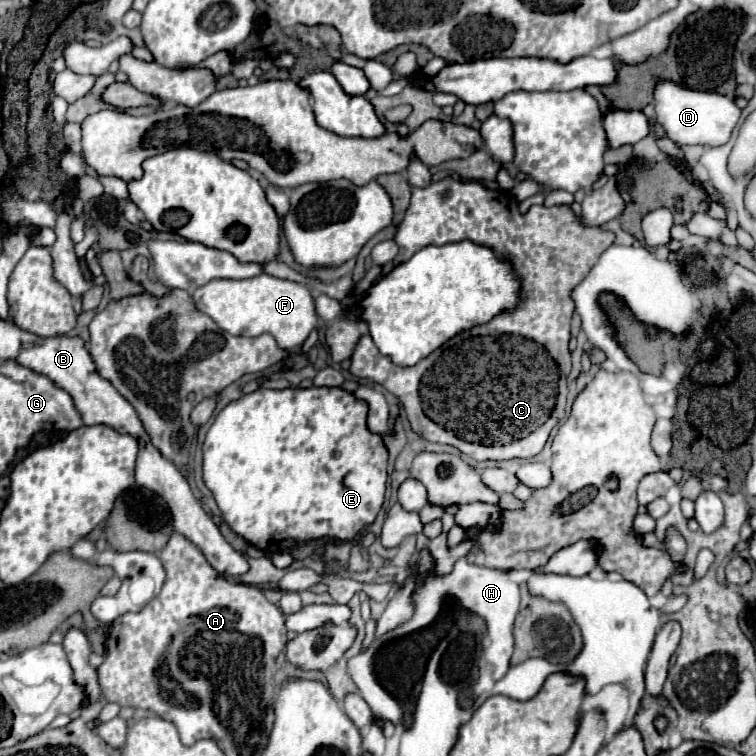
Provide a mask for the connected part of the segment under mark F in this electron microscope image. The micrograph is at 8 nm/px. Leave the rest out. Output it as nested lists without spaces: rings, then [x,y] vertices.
[[[258,274],[246,280],[216,278],[200,286],[194,294],[196,306],[204,310],[214,322],[234,336],[260,336],[264,332],[272,334],[280,348],[302,346],[310,332],[318,326],[318,314],[314,298],[304,284],[280,280],[270,274]]]

